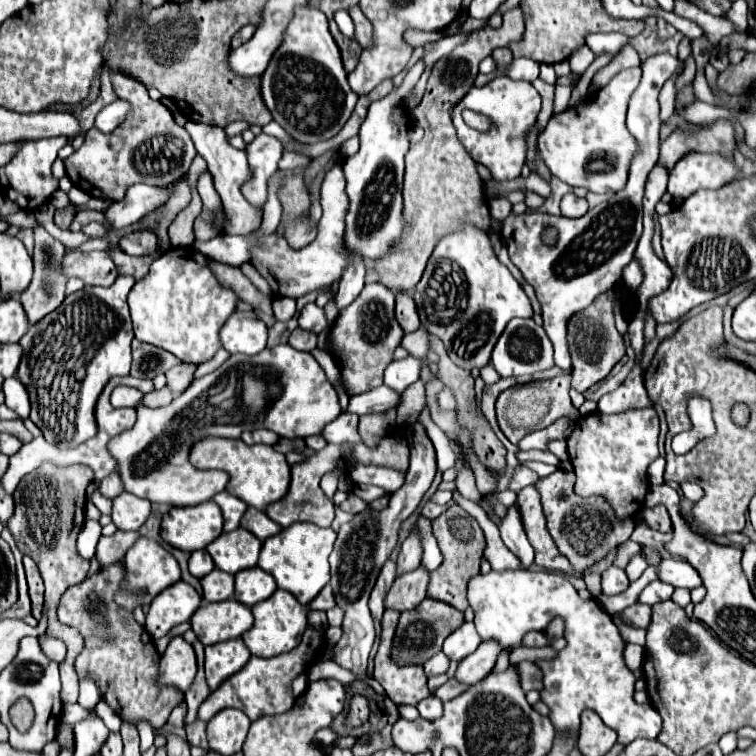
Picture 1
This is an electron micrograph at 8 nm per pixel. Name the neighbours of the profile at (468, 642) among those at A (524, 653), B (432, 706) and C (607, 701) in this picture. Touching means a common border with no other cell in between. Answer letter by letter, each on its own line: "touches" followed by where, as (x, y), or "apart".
A: apart
B: apart
C: touches (476, 631)

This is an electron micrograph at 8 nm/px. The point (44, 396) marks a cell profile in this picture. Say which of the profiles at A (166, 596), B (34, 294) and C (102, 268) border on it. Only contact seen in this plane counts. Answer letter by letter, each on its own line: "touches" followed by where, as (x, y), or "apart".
A: apart
B: touches (48, 313)
C: touches (104, 286)

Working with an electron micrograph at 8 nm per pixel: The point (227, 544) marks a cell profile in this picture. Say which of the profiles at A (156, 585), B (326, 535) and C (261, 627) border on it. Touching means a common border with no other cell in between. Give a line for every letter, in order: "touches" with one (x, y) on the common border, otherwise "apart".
A: apart
B: touches (258, 553)
C: apart

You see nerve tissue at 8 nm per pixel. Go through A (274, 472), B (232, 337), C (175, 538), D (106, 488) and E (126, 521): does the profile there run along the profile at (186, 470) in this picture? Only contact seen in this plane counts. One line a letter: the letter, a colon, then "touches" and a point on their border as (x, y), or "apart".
A: touches (203, 440)
B: touches (248, 354)
C: touches (190, 505)
D: touches (121, 480)
E: touches (140, 497)

